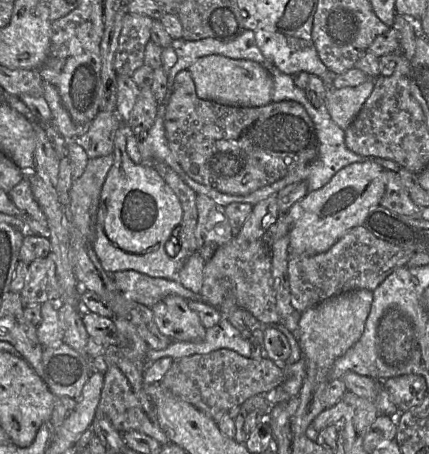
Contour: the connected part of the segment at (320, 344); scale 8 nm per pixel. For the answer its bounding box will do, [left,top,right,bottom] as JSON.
[291,289,373,438]

